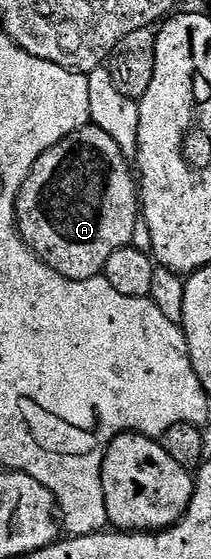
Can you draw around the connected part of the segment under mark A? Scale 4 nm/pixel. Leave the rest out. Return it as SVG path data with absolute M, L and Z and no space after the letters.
M93 124L81 126L77 132L60 140L60 144L48 148L48 152L44 152L44 156L40 156L40 160L36 160L32 172L24 180L18 193L18 231L20 236L43 262L47 262L56 272L60 272L64 277L74 281L87 281L101 275L105 271L108 259L112 257L112 252L120 252L120 248L131 245L135 241L134 233L137 230L140 230L140 186L136 181L131 159L126 158L124 152L120 152L116 140L112 140L112 136L108 136L108 132L104 132L99 126Z

